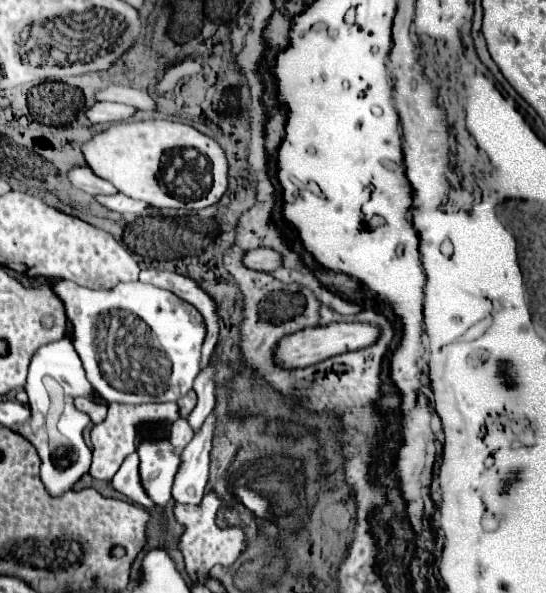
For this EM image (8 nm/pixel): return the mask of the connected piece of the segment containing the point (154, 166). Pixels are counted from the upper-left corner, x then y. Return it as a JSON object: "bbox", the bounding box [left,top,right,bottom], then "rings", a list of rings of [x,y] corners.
{"bbox":[83,120,229,210],"rings":[[[145,120],[145,122],[123,122],[123,124],[113,124],[111,128],[107,128],[105,132],[97,134],[95,138],[91,138],[87,144],[83,144],[83,156],[87,160],[87,164],[93,168],[93,172],[109,182],[115,184],[115,188],[135,200],[145,200],[155,208],[187,208],[187,210],[203,210],[211,204],[217,204],[223,194],[229,190],[229,164],[227,164],[227,154],[225,150],[207,134],[201,134],[199,130],[195,130],[189,124],[181,124],[181,122],[171,122],[171,120]]]}

